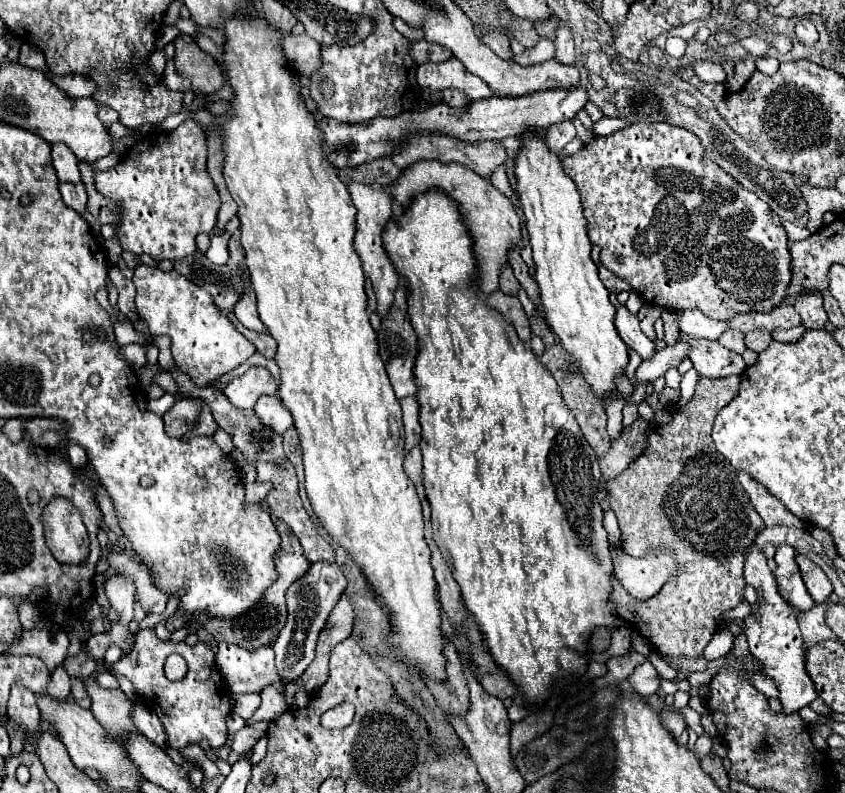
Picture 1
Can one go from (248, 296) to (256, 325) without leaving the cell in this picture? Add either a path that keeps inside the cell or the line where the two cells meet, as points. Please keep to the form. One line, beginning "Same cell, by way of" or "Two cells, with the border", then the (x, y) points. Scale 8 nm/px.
Same cell, by way of (244, 311)

